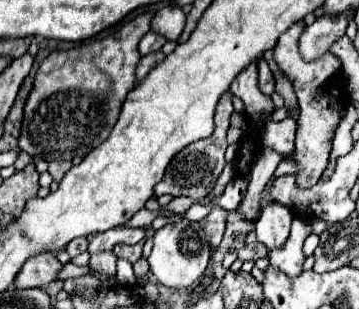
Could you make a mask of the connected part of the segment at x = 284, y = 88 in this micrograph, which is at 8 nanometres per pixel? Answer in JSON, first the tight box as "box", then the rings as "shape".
{"box":[263,50,299,116],"shape":[[[269,50],[263,58],[267,60],[267,64],[269,64],[269,68],[271,68],[273,76],[275,76],[275,92],[283,96],[283,100],[285,100],[285,104],[287,104],[287,106],[293,106],[293,114],[291,114],[291,116],[297,116],[299,106],[297,106],[297,98],[295,98],[293,86],[291,86],[291,82],[281,74],[279,66],[275,64],[275,60],[273,60],[273,50]]]}

